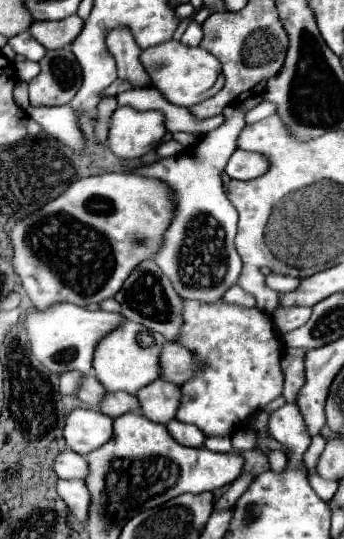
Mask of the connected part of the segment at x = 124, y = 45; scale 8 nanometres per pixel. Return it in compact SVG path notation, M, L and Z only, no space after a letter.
M116 26L106 36L106 46L116 60L118 78L130 80L134 86L148 86L150 78L146 78L146 70L140 64L142 48L136 44L132 32L126 26Z

